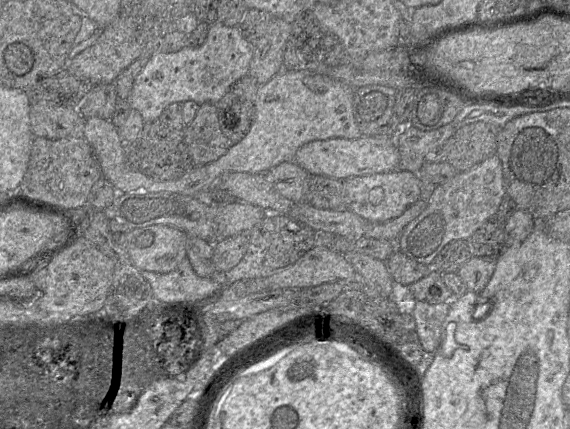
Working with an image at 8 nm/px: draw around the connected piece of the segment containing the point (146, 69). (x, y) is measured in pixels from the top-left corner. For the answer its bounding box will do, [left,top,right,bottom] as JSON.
[127,22,254,123]

